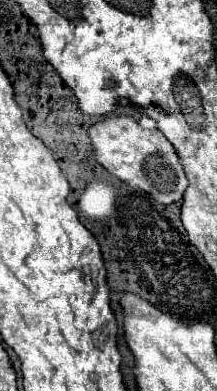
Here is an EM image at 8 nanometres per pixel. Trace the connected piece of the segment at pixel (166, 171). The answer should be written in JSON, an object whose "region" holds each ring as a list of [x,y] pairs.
{"region":[[[107,115],[87,129],[97,161],[117,179],[129,187],[151,195],[155,201],[169,205],[183,199],[187,189],[187,175],[175,147],[157,129],[143,129],[133,117]]]}

